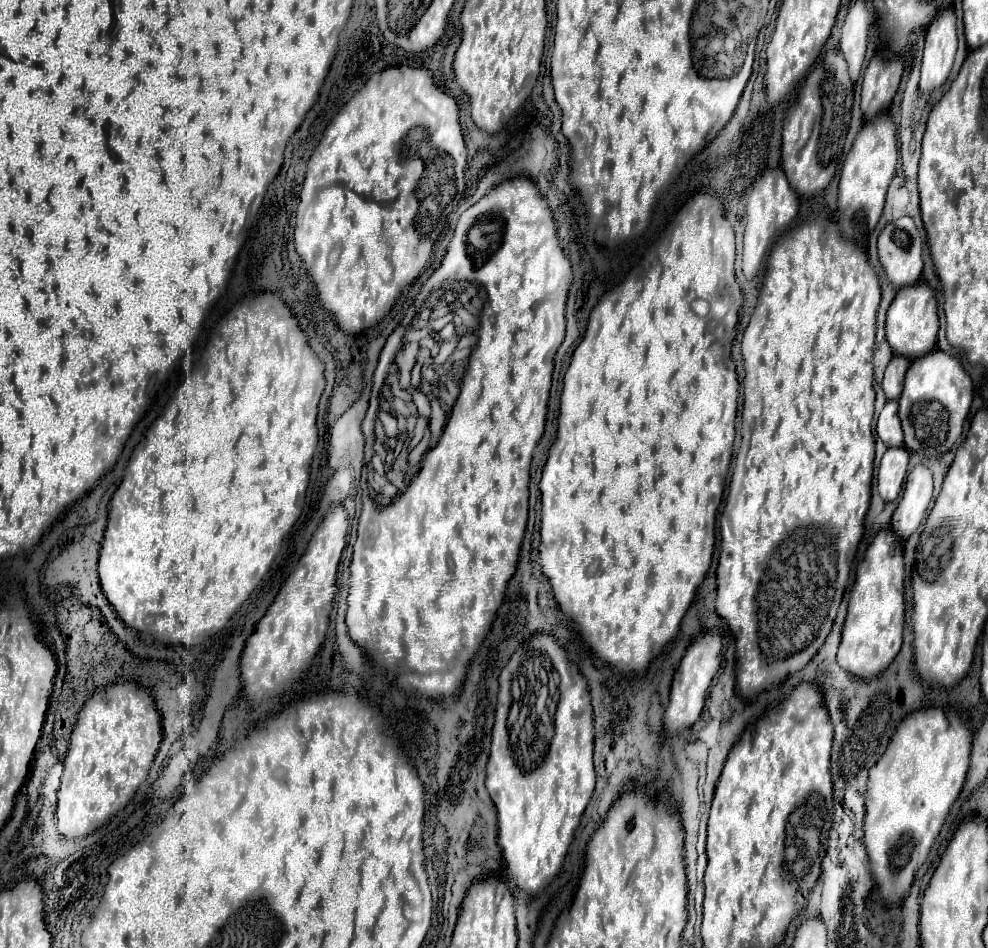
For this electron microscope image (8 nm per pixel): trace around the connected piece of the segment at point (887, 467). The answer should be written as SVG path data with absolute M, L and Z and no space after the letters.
M904 446L888 448L884 452L878 468L878 492L884 502L892 502L898 498L908 468L908 456L910 452Z

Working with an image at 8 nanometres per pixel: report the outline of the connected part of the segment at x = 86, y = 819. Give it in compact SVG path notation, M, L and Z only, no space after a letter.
M122 680L92 694L78 714L64 758L56 808L60 834L66 838L82 838L122 810L146 780L160 742L160 712L148 688Z

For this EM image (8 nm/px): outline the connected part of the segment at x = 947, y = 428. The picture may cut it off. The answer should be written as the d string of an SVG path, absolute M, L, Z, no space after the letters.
M932 350L926 356L912 360L898 402L904 446L926 458L942 456L962 434L962 426L972 404L972 380L956 356L950 356L942 350Z

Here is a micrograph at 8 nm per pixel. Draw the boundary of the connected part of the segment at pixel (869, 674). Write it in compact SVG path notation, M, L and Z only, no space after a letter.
M880 530L856 568L856 582L850 592L848 616L842 628L838 664L858 678L874 678L884 672L902 646L904 626L904 562L902 544L892 530Z

